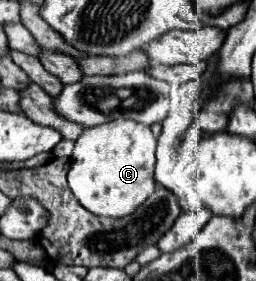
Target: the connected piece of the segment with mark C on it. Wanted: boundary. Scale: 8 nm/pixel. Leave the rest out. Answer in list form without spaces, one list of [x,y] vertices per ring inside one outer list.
[[[112,120],[96,128],[88,128],[76,140],[72,164],[68,170],[68,186],[76,200],[96,216],[124,218],[134,214],[156,190],[156,138],[152,130],[134,120]]]

